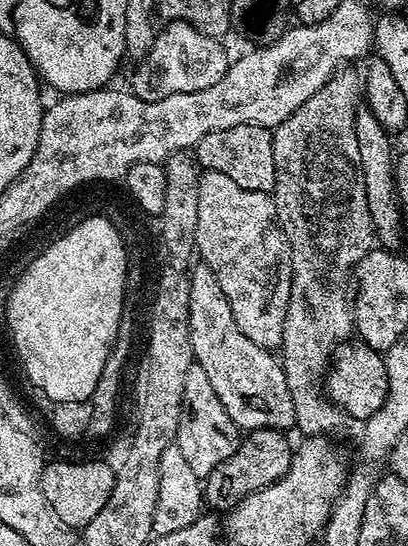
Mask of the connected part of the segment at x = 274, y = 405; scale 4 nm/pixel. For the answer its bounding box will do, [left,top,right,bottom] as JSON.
[189,263,295,431]

